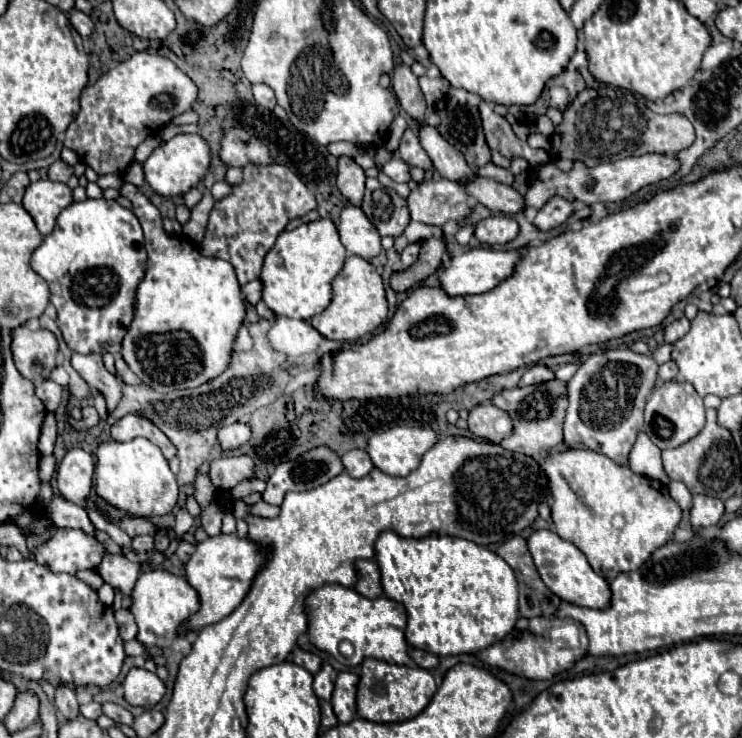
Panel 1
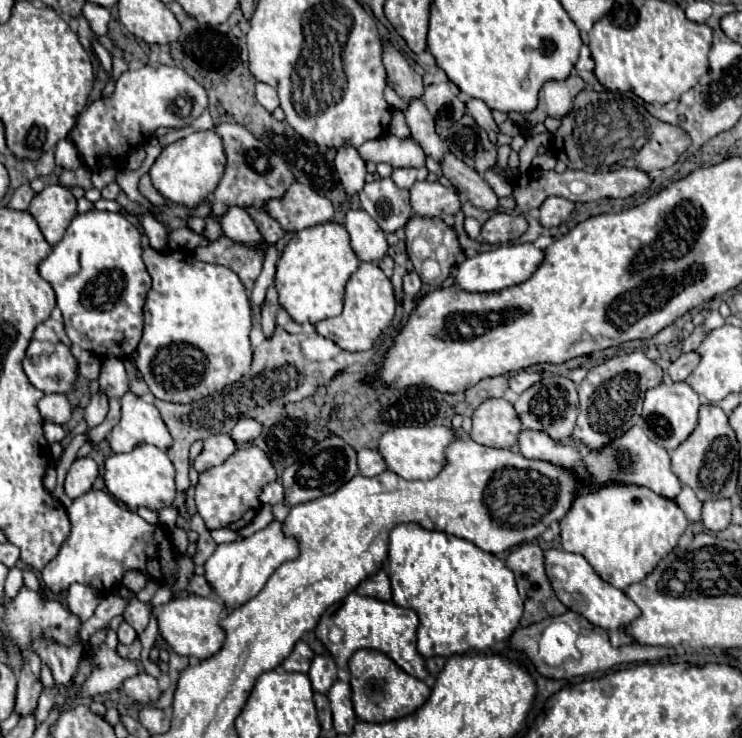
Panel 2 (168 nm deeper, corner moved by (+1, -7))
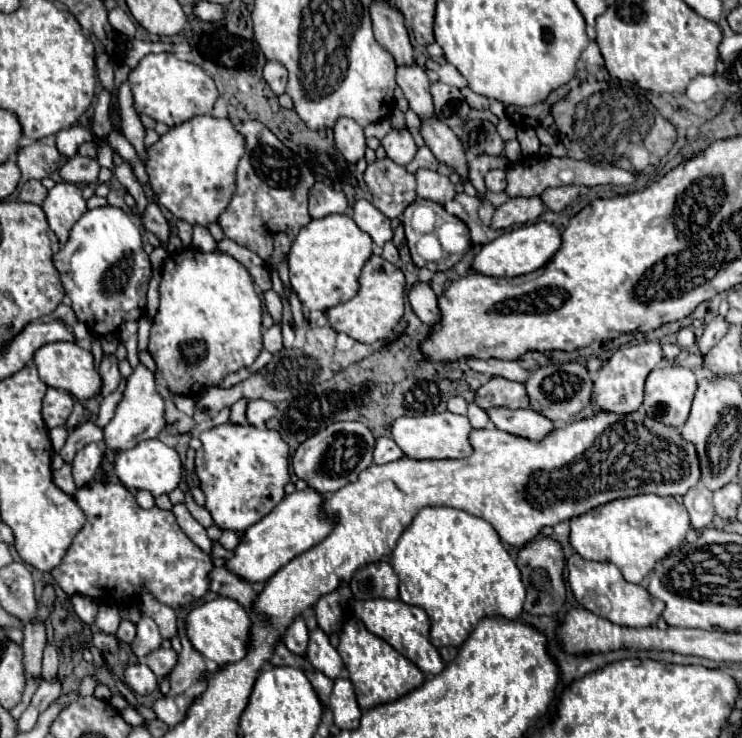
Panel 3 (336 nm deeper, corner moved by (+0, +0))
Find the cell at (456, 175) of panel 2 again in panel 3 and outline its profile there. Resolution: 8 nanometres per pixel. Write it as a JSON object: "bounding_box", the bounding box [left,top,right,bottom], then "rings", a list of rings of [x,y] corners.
{"bounding_box":[421,117,467,179],"rings":[[[437,117],[421,121],[421,137],[441,163],[453,167],[463,179],[467,179],[465,149],[457,135],[445,123],[437,121]]]}

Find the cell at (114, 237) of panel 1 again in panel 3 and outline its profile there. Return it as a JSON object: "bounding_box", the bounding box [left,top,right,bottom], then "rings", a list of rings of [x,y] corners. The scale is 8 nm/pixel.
{"bounding_box":[53,207,149,337],"rings":[[[97,207],[87,211],[71,229],[69,241],[63,245],[63,249],[53,257],[55,267],[61,275],[65,293],[73,301],[73,311],[77,313],[79,321],[83,321],[89,331],[95,337],[103,337],[113,333],[123,321],[127,319],[139,319],[145,313],[147,303],[147,287],[149,287],[149,257],[143,251],[141,241],[141,229],[119,207]]]}

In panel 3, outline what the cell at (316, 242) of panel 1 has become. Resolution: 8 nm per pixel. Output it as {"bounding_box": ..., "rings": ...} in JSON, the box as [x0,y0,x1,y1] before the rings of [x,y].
{"bounding_box":[289,215,371,311],"rings":[[[329,215],[305,225],[291,245],[289,277],[295,293],[307,309],[327,311],[353,299],[359,291],[361,269],[371,257],[371,237],[349,215]]]}

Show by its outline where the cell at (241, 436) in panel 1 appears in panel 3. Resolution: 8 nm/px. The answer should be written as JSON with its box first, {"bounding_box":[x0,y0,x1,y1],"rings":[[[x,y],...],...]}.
{"bounding_box":[247,401,277,427],"rings":[[[251,401],[247,407],[247,421],[255,427],[263,427],[267,419],[277,413],[277,407],[269,401]]]}

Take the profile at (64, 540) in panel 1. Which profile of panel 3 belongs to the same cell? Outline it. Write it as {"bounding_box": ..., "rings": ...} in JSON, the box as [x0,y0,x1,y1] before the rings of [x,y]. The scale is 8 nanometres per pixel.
{"bounding_box":[51,481,213,609],"rings":[[[91,481],[87,487],[81,487],[75,493],[75,501],[83,509],[87,523],[73,539],[61,565],[51,571],[55,583],[67,595],[81,593],[97,603],[121,607],[125,605],[125,601],[135,599],[141,593],[149,593],[159,603],[169,605],[171,609],[179,609],[181,605],[195,603],[209,591],[209,573],[213,569],[213,561],[183,533],[183,529],[175,521],[173,511],[159,509],[157,505],[151,509],[139,507],[135,495],[121,483]]]}

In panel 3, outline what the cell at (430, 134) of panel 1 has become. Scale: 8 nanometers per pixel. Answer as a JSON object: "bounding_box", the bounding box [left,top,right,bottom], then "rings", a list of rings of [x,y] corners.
{"bounding_box":[397,63,433,119],"rings":[[[413,63],[413,65],[401,65],[397,67],[397,85],[403,89],[409,107],[421,117],[429,119],[433,117],[433,103],[429,93],[429,79],[425,73],[425,67]]]}

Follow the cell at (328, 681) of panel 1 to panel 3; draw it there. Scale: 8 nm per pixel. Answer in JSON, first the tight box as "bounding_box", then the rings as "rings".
{"bounding_box":[307,627,343,679],"rings":[[[317,627],[309,631],[309,645],[307,645],[307,661],[325,673],[329,679],[337,679],[339,671],[343,669],[343,661],[337,649],[329,643],[329,637]]]}

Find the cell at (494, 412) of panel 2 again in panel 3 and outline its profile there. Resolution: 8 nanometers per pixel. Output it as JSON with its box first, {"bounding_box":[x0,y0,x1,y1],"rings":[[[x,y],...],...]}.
{"bounding_box":[475,377,529,409],"rings":[[[493,377],[493,379],[489,379],[485,385],[481,385],[477,389],[475,403],[481,409],[499,407],[499,405],[519,409],[519,407],[529,407],[529,397],[525,393],[523,383],[509,381],[505,377]]]}

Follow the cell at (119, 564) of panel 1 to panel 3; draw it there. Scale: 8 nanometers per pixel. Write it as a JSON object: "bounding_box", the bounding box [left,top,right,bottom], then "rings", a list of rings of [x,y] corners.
{"bounding_box":[131,615,163,657],"rings":[[[143,615],[141,621],[137,623],[137,637],[135,637],[133,645],[131,645],[133,653],[137,657],[145,657],[145,655],[157,651],[161,647],[161,643],[163,643],[163,637],[161,637],[155,621]]]}

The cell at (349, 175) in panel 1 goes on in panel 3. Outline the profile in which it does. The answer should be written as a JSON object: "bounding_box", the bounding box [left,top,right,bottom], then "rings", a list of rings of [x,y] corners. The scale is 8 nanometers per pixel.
{"bounding_box":[333,117,365,163],"rings":[[[339,117],[337,123],[335,123],[335,127],[333,127],[333,135],[335,135],[337,149],[341,151],[341,155],[349,163],[357,163],[365,155],[363,127],[357,125],[353,119]]]}

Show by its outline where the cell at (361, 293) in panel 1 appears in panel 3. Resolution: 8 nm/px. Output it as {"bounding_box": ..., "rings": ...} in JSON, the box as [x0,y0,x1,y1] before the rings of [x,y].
{"bounding_box":[327,255,405,343],"rings":[[[373,255],[361,273],[361,289],[359,293],[341,305],[335,305],[327,311],[329,325],[339,331],[347,333],[349,337],[357,339],[359,343],[375,343],[391,335],[395,325],[401,321],[405,311],[405,275],[399,267],[391,265],[379,255]]]}

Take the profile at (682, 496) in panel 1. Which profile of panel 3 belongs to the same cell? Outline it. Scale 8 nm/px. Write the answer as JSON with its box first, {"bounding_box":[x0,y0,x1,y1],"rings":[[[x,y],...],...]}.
{"bounding_box":[683,485,715,531],"rings":[[[697,485],[683,497],[689,517],[691,517],[691,527],[697,531],[705,529],[713,521],[715,513],[713,513],[711,495],[713,493],[709,489],[705,489],[705,485]]]}

